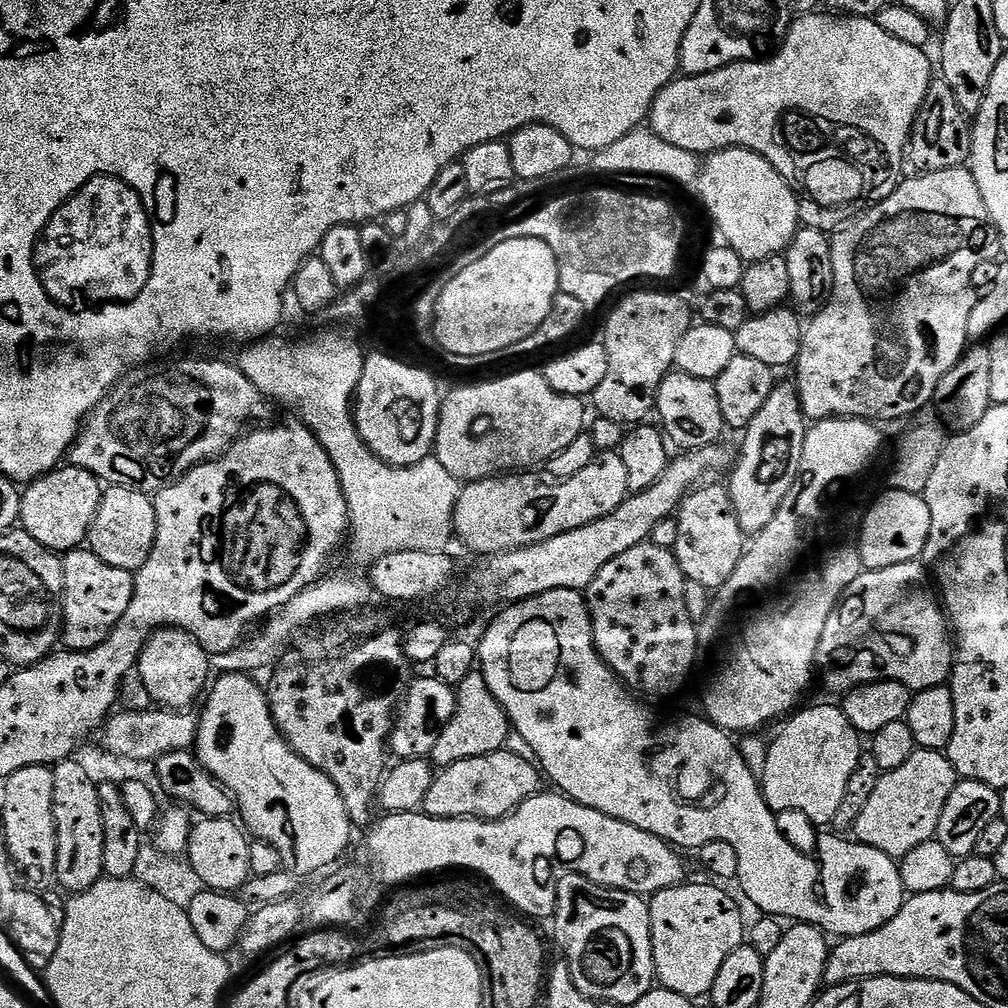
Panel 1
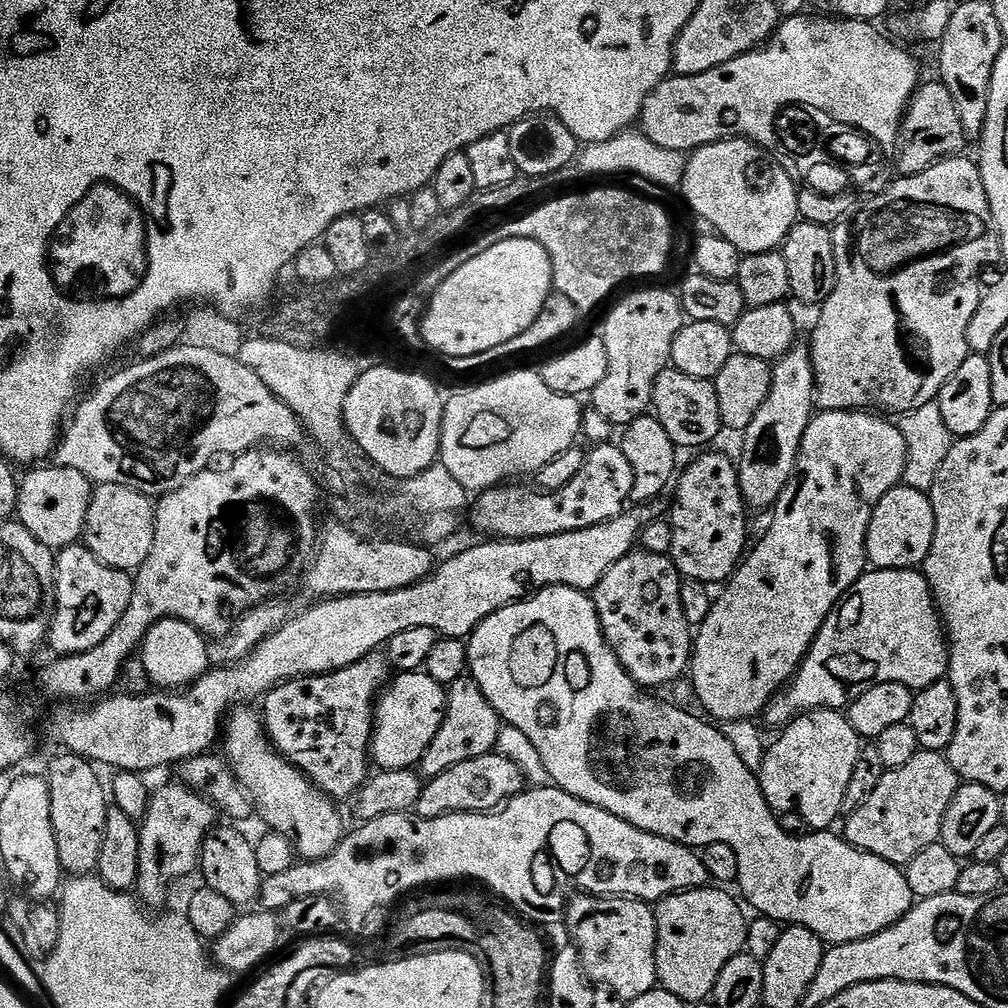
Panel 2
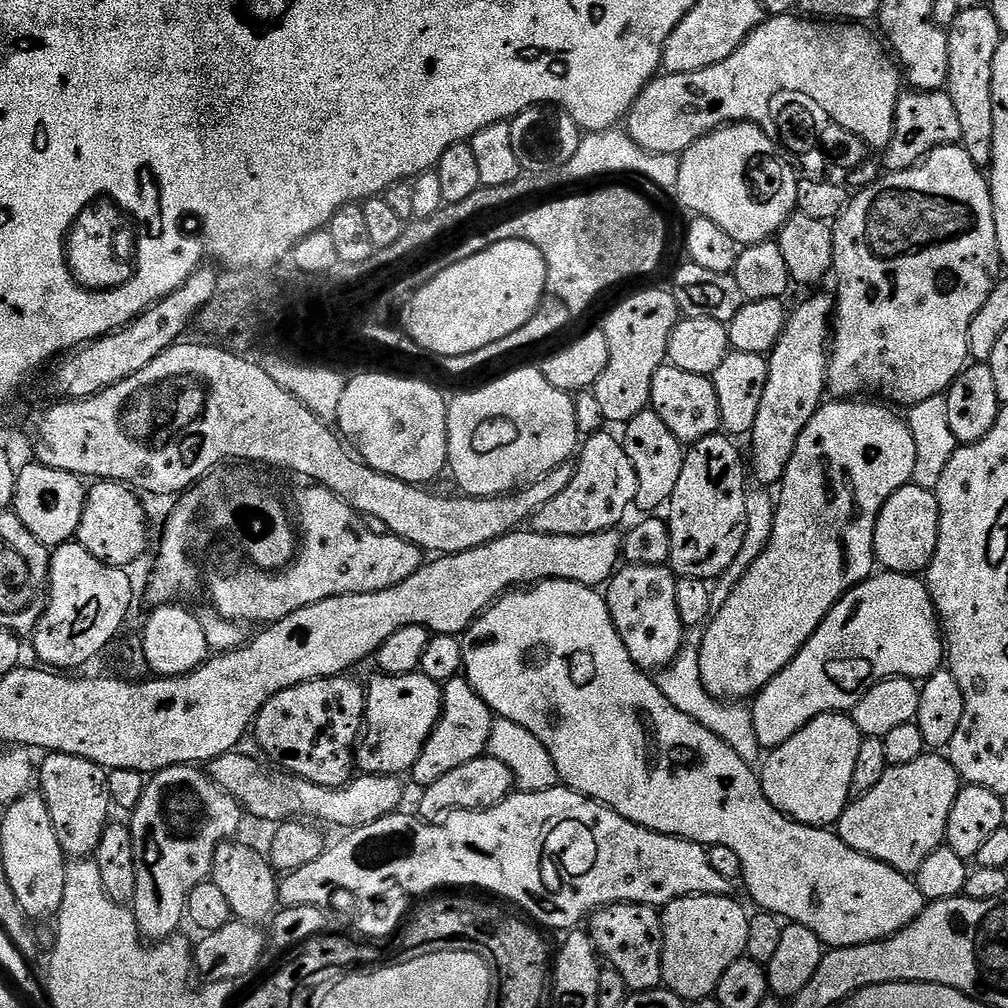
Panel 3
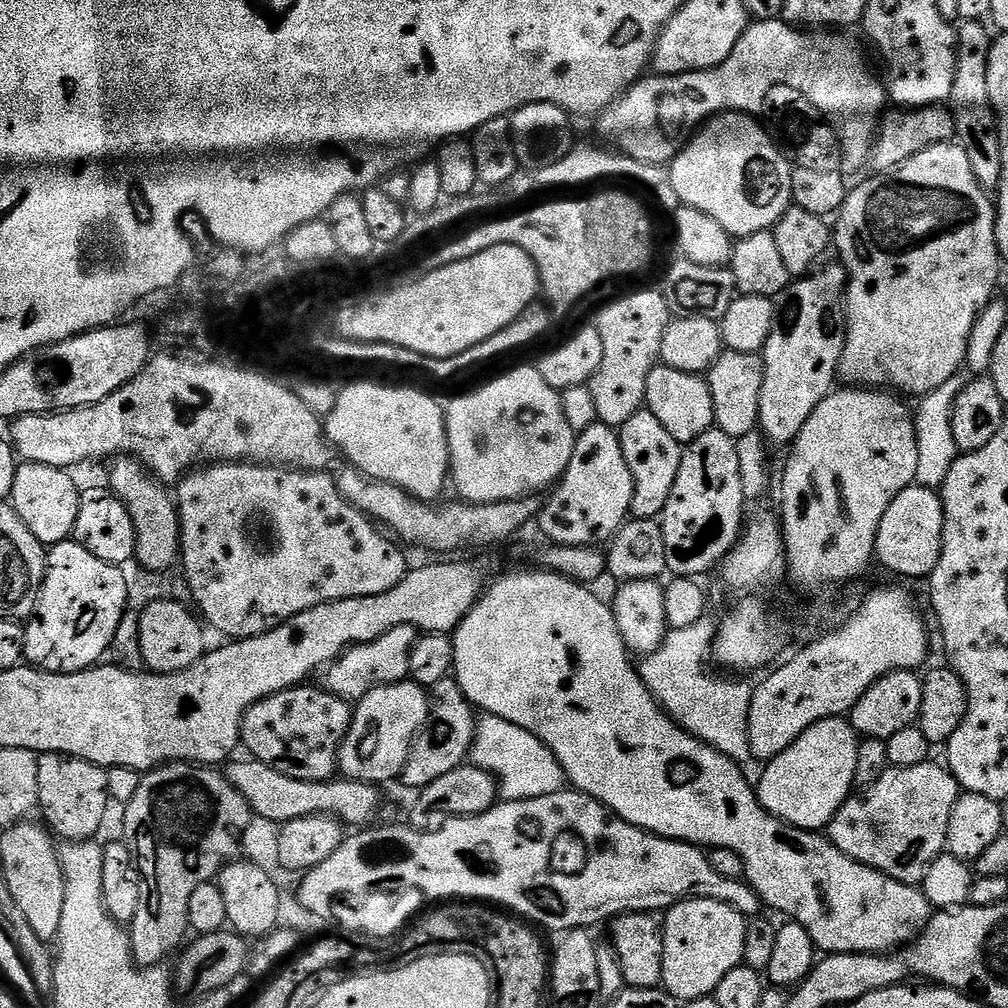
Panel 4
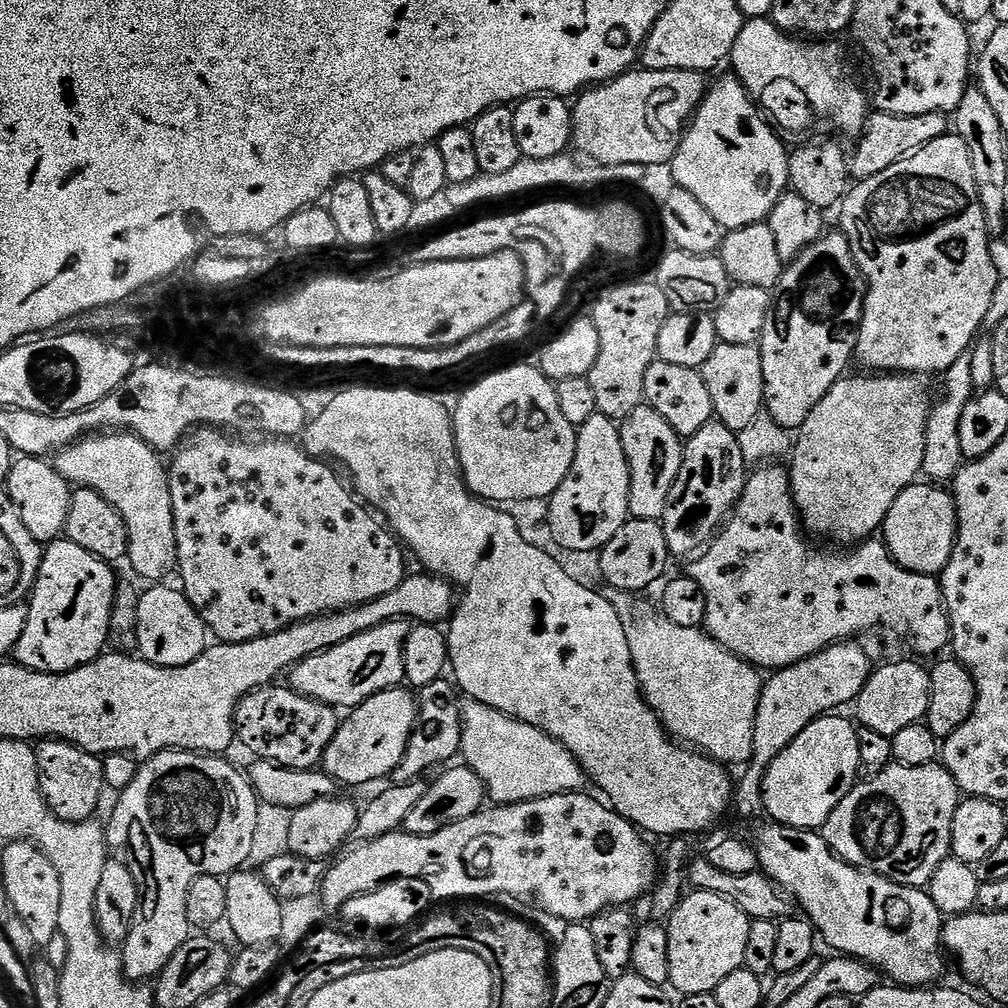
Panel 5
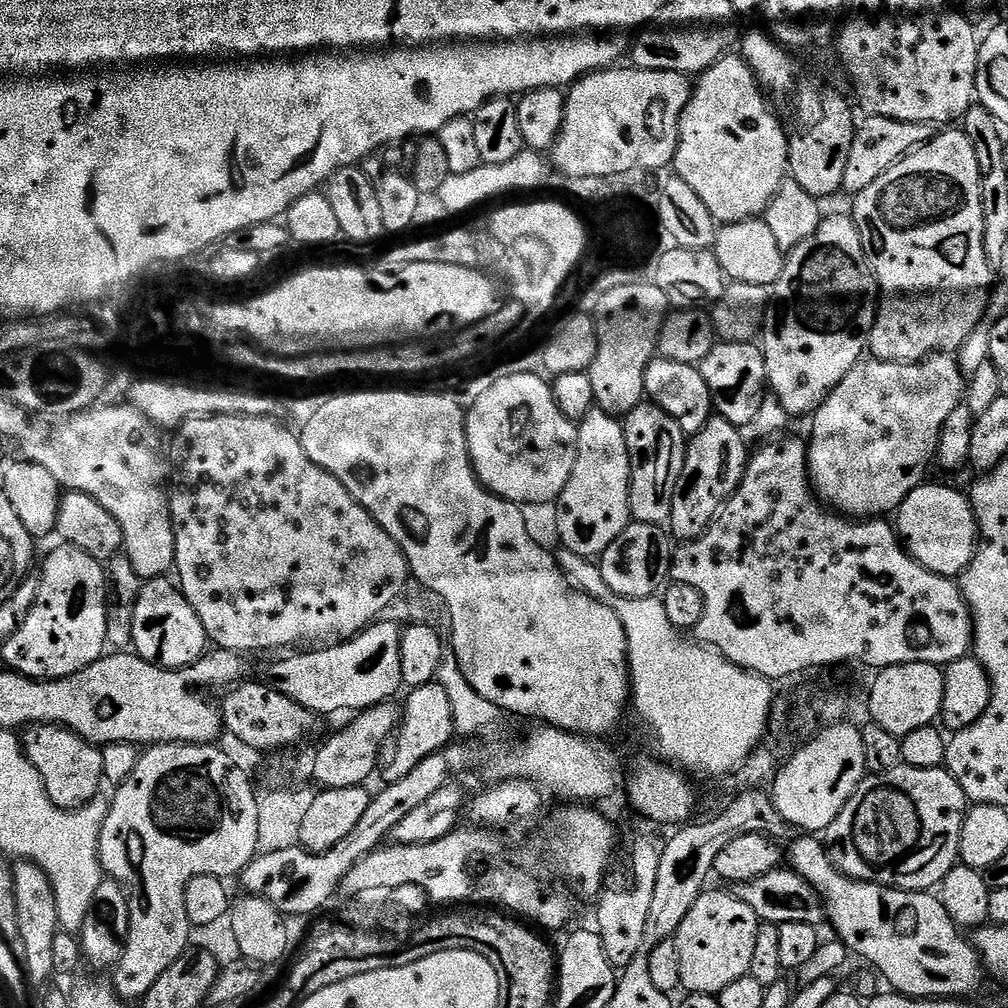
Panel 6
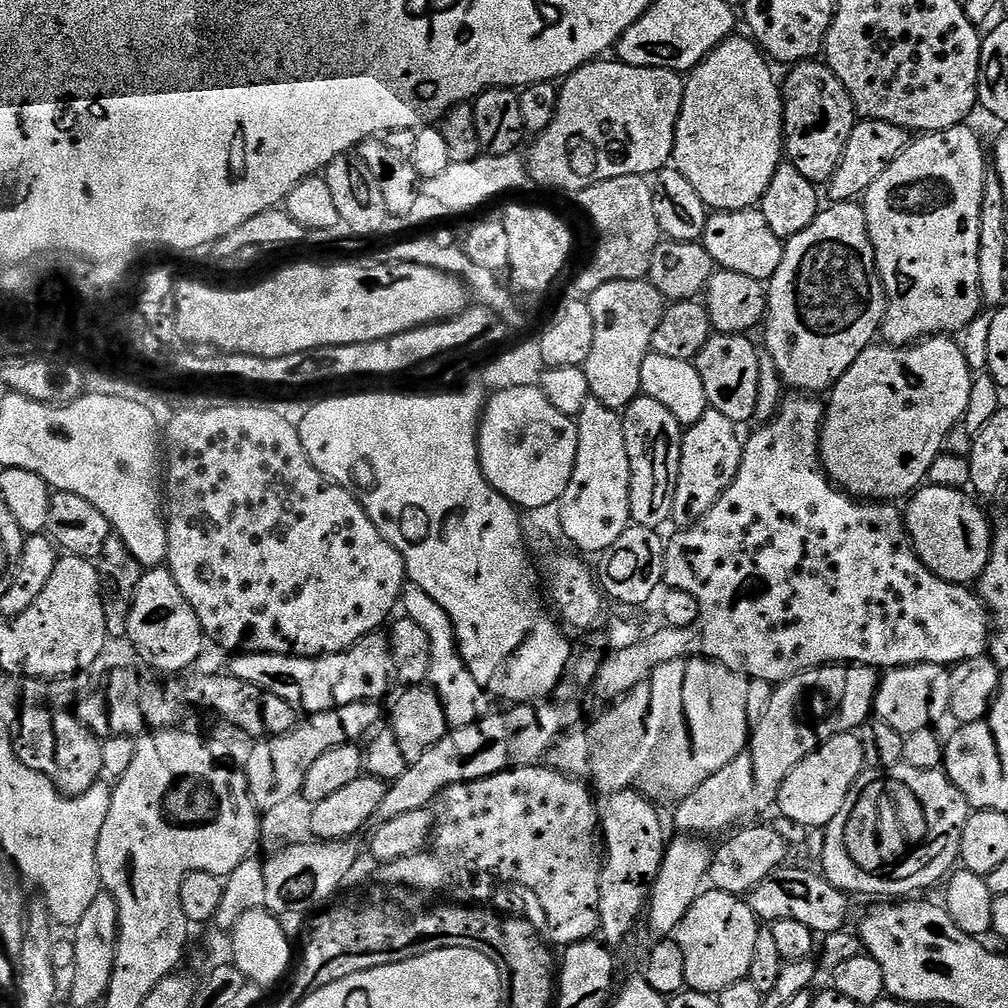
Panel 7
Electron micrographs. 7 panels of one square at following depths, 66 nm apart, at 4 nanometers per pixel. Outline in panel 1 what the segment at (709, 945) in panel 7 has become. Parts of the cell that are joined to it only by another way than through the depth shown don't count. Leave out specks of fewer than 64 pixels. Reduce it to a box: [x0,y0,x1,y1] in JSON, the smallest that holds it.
[648,882,746,998]

